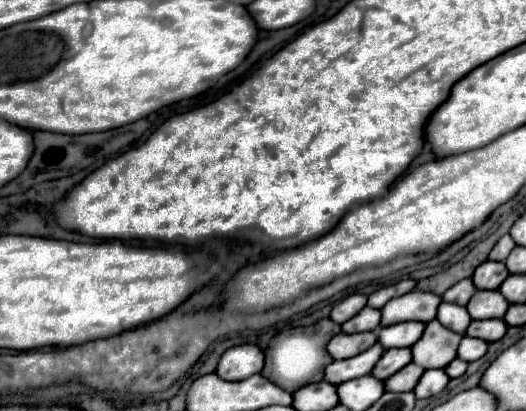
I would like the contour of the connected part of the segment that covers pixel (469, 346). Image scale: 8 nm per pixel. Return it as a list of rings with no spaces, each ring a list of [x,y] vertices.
[[[463,336],[459,350],[457,350],[457,358],[465,360],[465,362],[473,362],[473,360],[479,360],[485,352],[487,352],[487,342],[483,342],[479,338]]]

